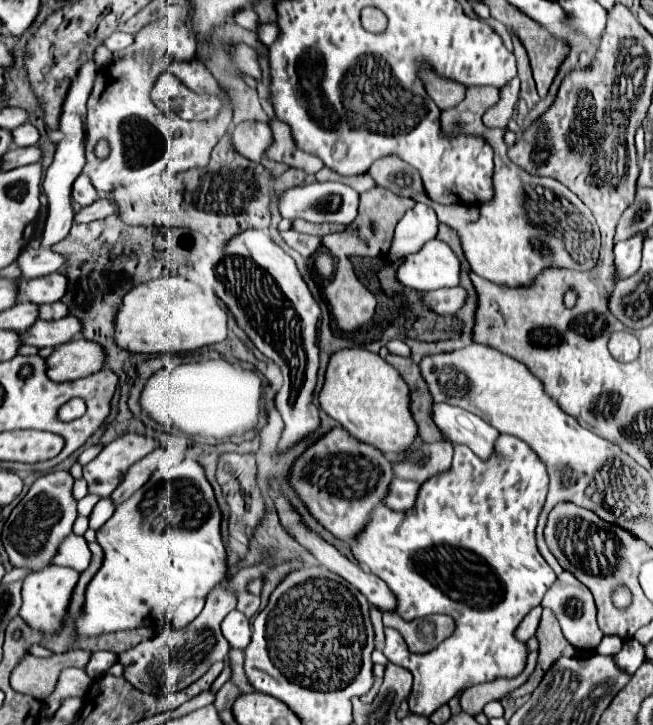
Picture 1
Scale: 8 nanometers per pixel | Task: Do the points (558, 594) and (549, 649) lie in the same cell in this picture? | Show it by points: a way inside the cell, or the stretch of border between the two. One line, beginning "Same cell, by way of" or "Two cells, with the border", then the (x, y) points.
Two cells, with the border (543, 607), (548, 607), (554, 611), (566, 640), (574, 648), (577, 648), (579, 652)

